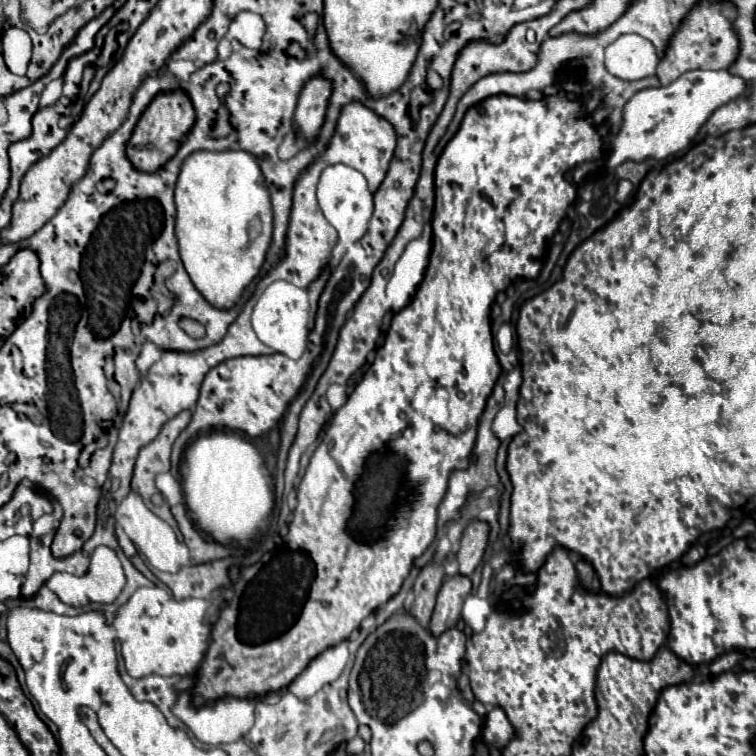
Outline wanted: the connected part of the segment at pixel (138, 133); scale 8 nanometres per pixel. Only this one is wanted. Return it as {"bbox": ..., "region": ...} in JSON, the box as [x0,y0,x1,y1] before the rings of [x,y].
{"bbox":[127,89,195,173],"region":[[[175,89],[155,95],[155,99],[149,103],[145,113],[137,121],[131,139],[127,141],[127,159],[137,171],[155,173],[177,153],[183,137],[189,133],[193,123],[195,123],[195,109],[185,91]]]}

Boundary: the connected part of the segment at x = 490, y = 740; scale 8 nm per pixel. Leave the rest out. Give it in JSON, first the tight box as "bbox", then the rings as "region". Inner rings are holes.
{"bbox":[481,707,515,751],"region":[[[493,707],[489,709],[489,713],[485,715],[485,723],[483,723],[483,733],[481,733],[481,741],[489,747],[497,747],[499,751],[503,747],[507,747],[507,743],[515,737],[515,729],[509,723],[505,711],[501,707]]]}

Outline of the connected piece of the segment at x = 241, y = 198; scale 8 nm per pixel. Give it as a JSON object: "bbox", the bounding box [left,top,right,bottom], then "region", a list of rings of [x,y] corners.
{"bbox":[175,151,273,309],"region":[[[195,151],[191,153],[179,171],[175,187],[175,237],[179,243],[179,255],[189,273],[195,289],[217,309],[231,309],[243,295],[243,289],[257,277],[263,267],[265,253],[273,233],[273,211],[269,189],[255,157],[247,151]]]}

